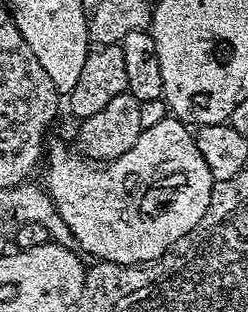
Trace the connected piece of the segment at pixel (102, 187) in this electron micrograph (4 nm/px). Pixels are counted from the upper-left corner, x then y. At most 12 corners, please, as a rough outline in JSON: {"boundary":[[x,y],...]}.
{"boundary":[[170,115],[96,169],[48,146],[44,188],[97,261],[157,261],[214,179]]}

